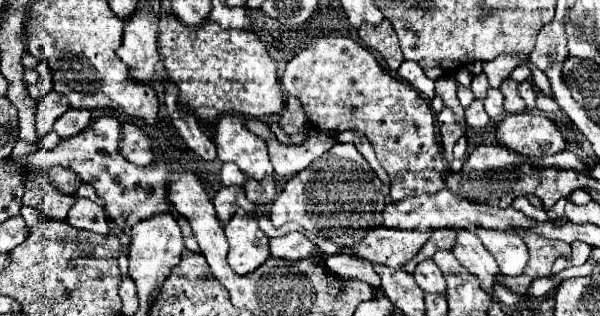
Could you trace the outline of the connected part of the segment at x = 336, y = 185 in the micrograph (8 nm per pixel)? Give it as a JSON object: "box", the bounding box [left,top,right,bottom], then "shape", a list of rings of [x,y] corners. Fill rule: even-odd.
{"box":[270,142,386,248],"shape":[[[336,142],[324,158],[286,182],[278,198],[270,204],[270,220],[274,226],[298,222],[306,230],[330,238],[336,246],[350,248],[356,246],[370,228],[382,226],[382,210],[386,206],[382,188],[382,180],[370,170],[370,164],[358,148],[354,144]]]}

